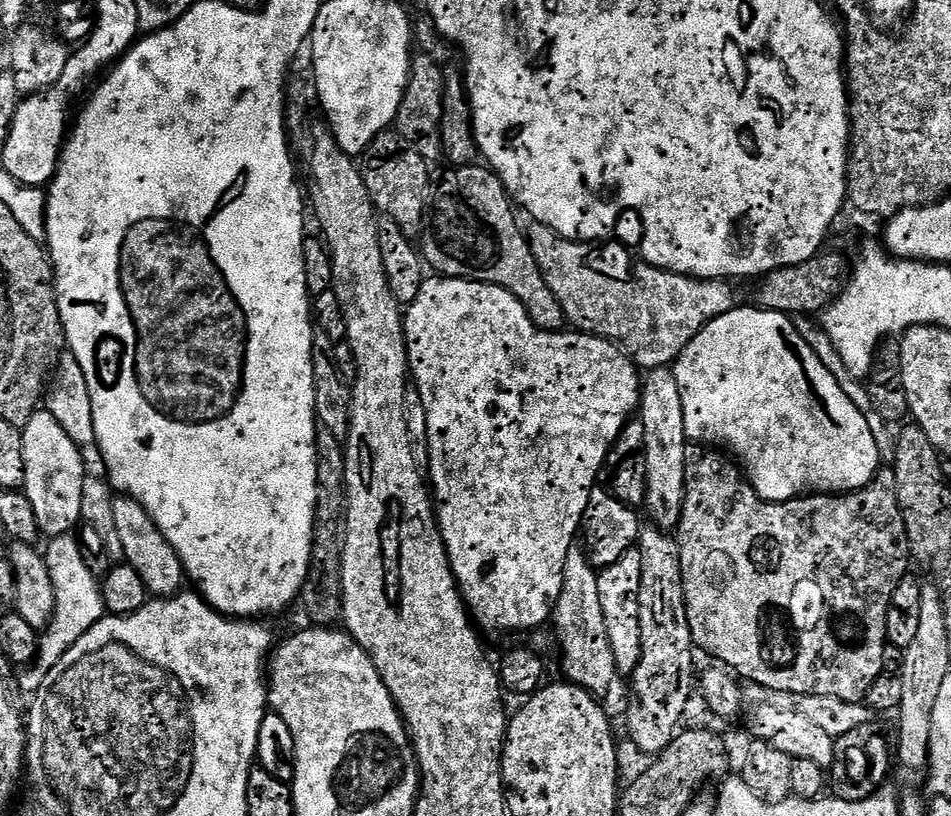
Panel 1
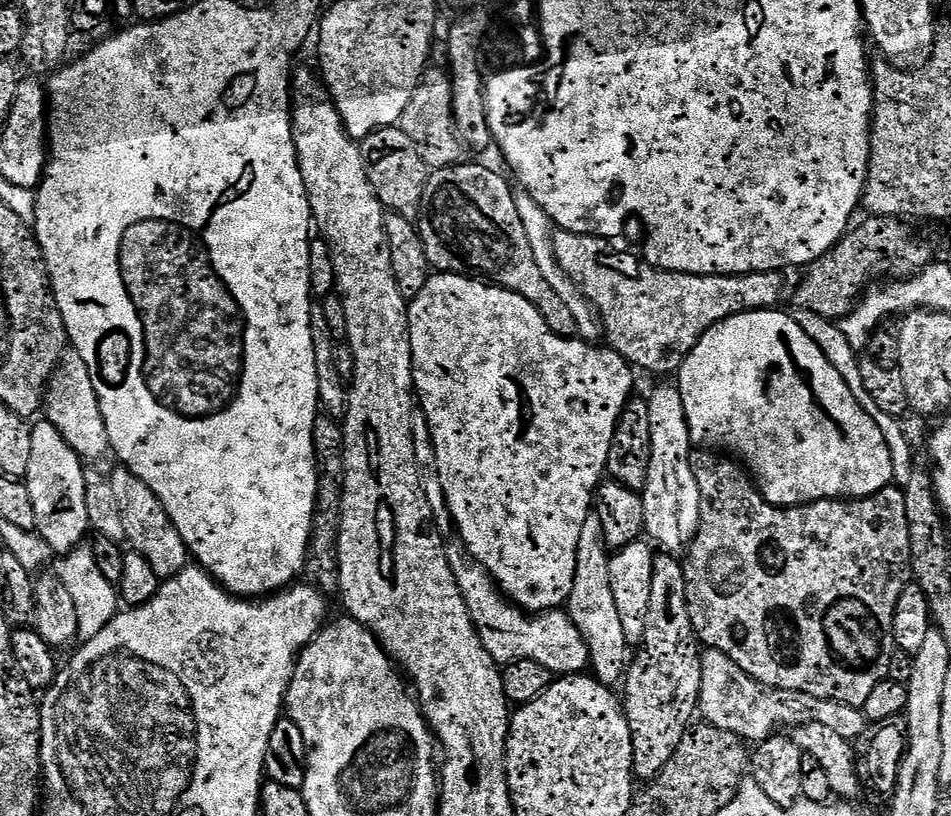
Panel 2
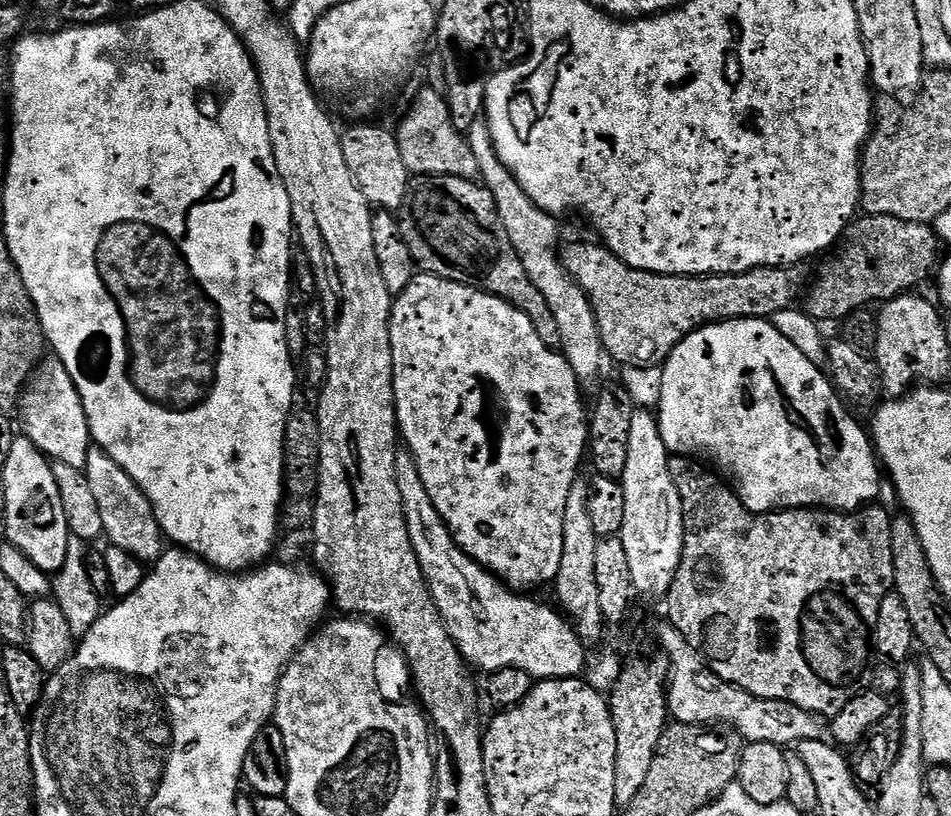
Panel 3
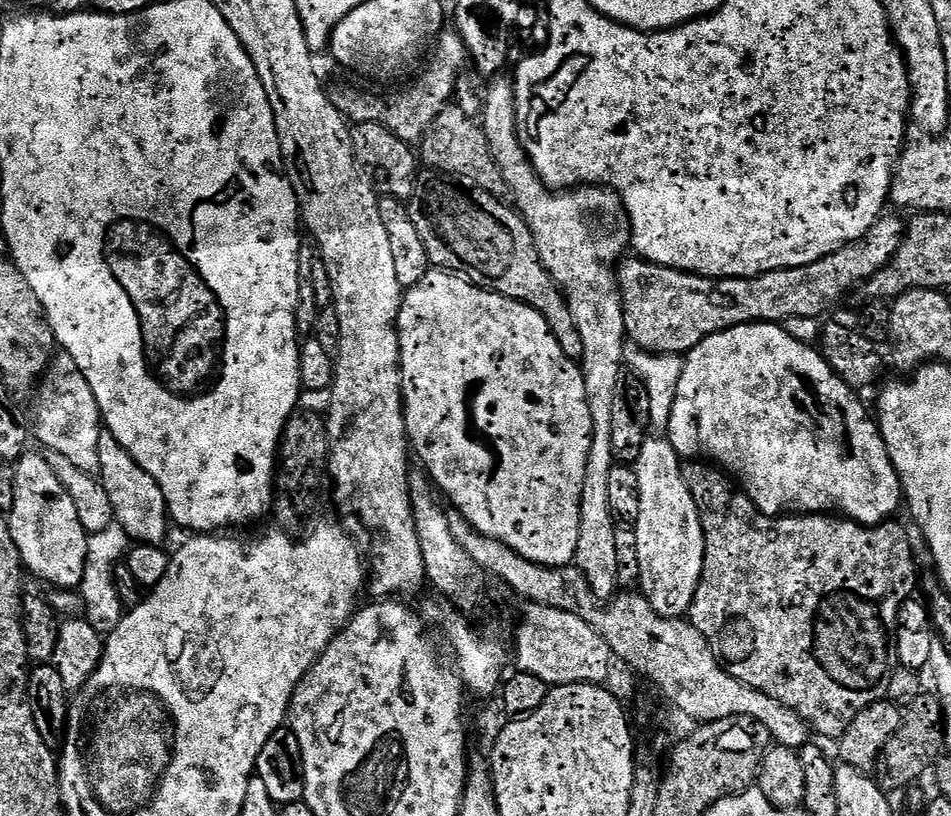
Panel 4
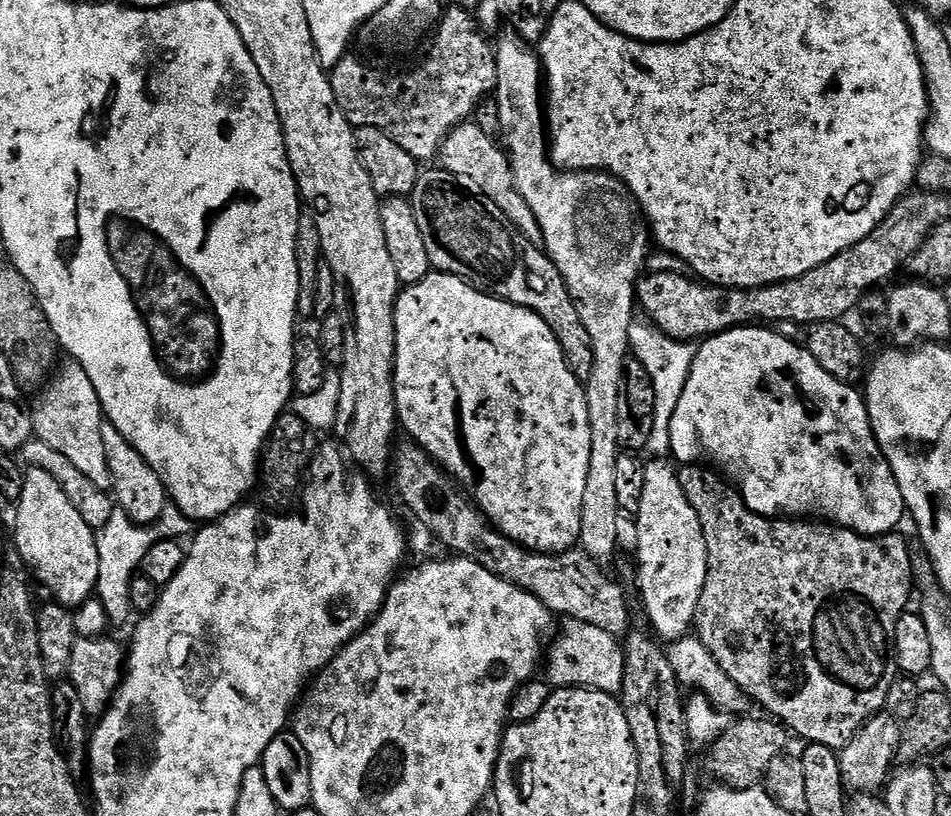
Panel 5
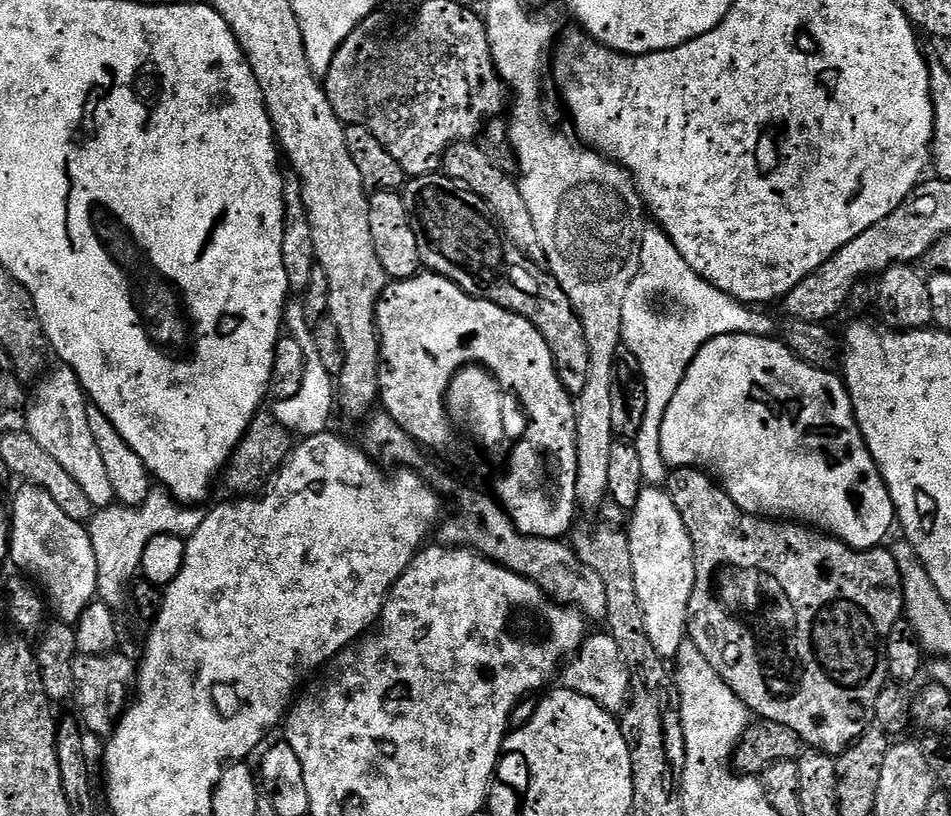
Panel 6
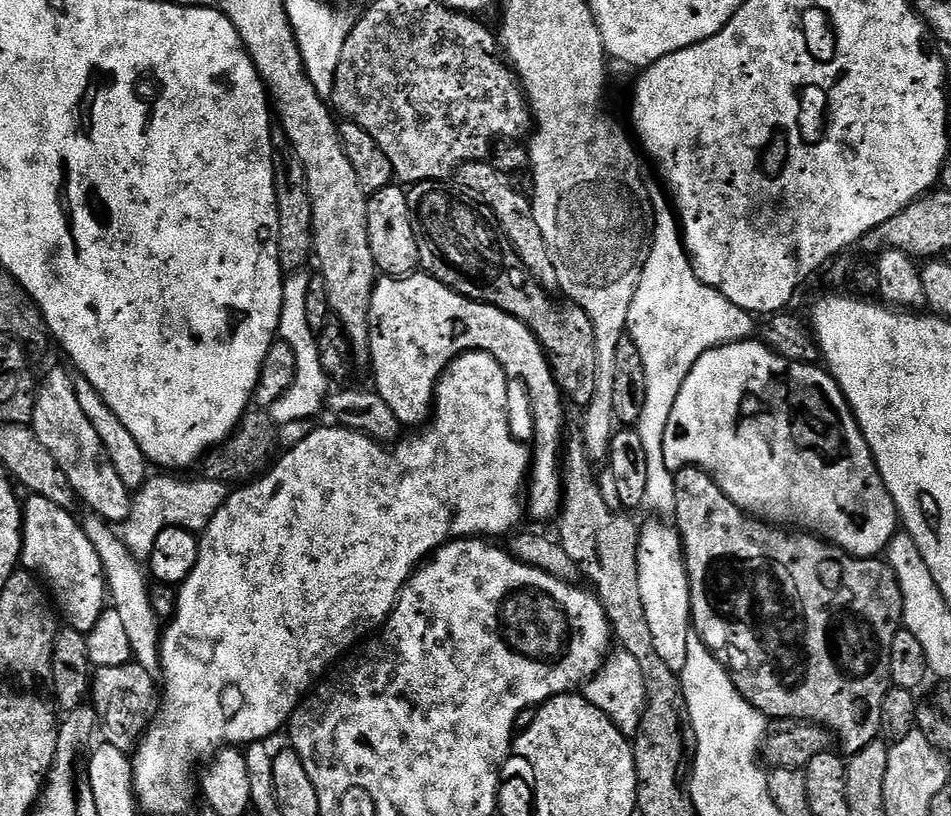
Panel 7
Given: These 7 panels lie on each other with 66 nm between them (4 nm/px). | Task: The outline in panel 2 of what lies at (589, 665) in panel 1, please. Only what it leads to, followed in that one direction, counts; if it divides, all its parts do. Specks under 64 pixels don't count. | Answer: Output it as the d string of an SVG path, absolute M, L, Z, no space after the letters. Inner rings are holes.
M595 510L589 511L587 518L583 520L582 530L579 531L574 580L571 582L570 594L565 600L564 610L588 647L589 665L595 679L613 687L623 679L628 657L626 658L624 626L620 622L618 612L620 608L607 580L610 558L604 549L603 534L603 521Z

